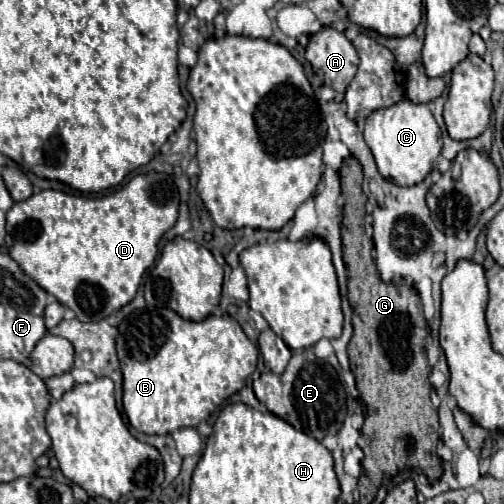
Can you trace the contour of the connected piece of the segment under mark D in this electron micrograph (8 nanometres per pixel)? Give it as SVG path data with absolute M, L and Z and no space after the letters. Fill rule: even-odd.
M166 173L132 177L112 195L84 197L40 191L6 213L6 249L44 291L70 307L80 321L102 321L130 303L144 271L154 263L160 237L176 223L178 189Z

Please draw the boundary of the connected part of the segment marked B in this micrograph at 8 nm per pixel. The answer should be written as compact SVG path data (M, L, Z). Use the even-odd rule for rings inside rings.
M138 309L118 327L116 351L124 375L122 407L134 429L148 435L166 435L180 427L196 427L230 395L246 385L258 361L258 349L230 315L210 315L204 321L186 321L172 309Z

